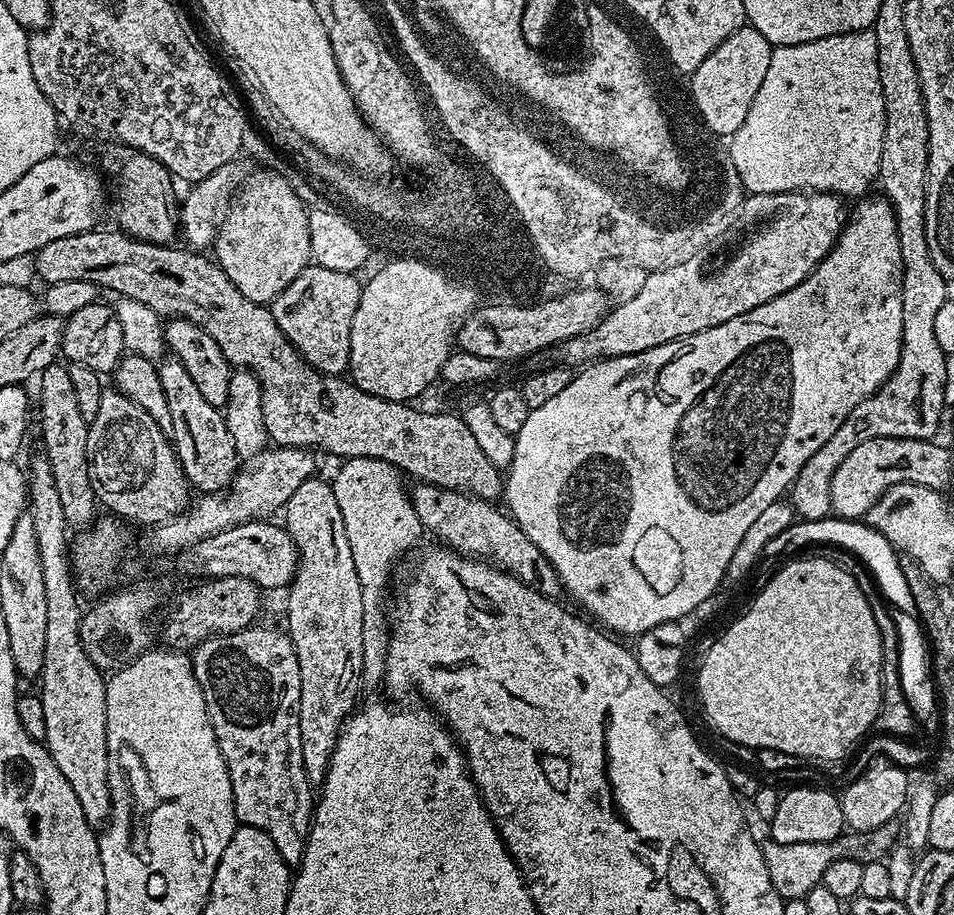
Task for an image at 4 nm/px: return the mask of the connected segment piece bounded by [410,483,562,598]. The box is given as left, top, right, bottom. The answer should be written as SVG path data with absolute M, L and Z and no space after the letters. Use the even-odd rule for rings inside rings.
M433 484L415 485L410 495L414 510L421 520L421 526L425 533L433 532L441 545L447 546L461 556L487 560L509 572L514 578L521 580L526 586L530 586L538 594L549 598L561 595L562 585L554 566L550 566L548 559L522 534L505 511L500 512L495 503L479 500L468 496L465 492L457 492L455 488L439 488ZM559 594L559 595L558 595Z

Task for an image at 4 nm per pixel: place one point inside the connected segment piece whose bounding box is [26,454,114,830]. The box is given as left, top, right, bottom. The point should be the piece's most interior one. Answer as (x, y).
(73, 692)

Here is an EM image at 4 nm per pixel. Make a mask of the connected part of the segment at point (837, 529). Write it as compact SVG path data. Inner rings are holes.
M839 518L794 522L785 532L778 534L778 538L766 542L763 559L767 561L774 559L775 556L785 555L784 557L787 557L789 554L799 553L796 551L806 547L807 544L817 544L817 546L835 544L836 547L844 549L845 552L853 552L870 569L877 586L880 587L880 593L884 595L885 600L892 608L910 613L916 612L914 595L910 592L910 585L906 582L902 566L899 565L899 559L896 557L891 542L871 525L860 520L842 520Z

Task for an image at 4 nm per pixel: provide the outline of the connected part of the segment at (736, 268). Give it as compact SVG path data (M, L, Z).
M801 190L799 192L775 192L774 194L758 194L757 192L753 192L745 195L742 206L736 211L736 221L717 240L701 248L700 252L694 254L692 258L686 258L686 262L678 262L656 271L649 271L645 278L645 284L638 291L638 294L634 294L634 298L619 301L604 316L598 326L594 326L589 332L581 336L563 340L561 344L557 344L555 348L551 349L550 356L553 356L556 359L553 361L560 366L587 366L598 360L609 360L611 356L639 354L639 352L645 352L654 346L662 346L671 340L677 340L690 334L698 334L710 326L718 326L722 322L730 322L730 318L738 318L738 314L746 314L750 310L754 310L754 306L762 306L762 302L770 302L770 298L778 298L778 294L786 294L786 290L798 286L798 282L805 280L824 261L828 251L835 246L836 239L840 237L841 227L846 220L846 208L844 212L844 208L840 204L843 204L841 197L830 192Z

